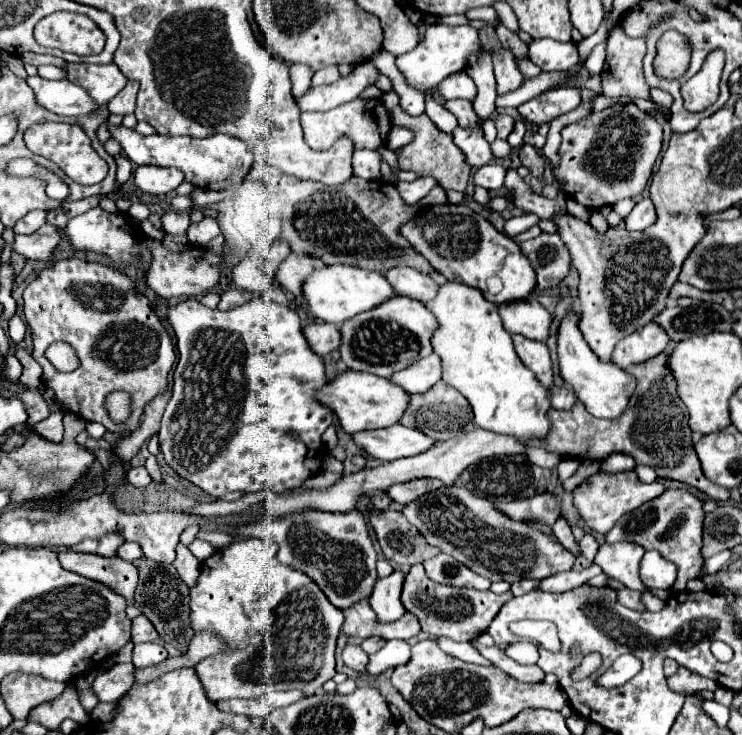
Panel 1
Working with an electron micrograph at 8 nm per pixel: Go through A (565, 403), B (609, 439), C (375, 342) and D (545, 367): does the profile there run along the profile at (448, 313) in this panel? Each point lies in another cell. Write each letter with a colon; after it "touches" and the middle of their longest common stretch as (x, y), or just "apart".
A: touches (550, 398)
B: touches (550, 425)
C: touches (435, 329)
D: touches (526, 365)

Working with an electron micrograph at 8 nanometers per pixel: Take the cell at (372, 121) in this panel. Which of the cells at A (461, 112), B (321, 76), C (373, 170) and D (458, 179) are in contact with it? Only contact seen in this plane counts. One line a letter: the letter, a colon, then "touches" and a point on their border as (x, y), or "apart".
A: apart
B: apart
C: touches (366, 149)
D: touches (390, 118)

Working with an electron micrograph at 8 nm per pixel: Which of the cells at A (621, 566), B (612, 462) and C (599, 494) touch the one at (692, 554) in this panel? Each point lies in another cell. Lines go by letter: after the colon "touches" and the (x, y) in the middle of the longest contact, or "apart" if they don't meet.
A: touches (627, 541)
B: apart
C: touches (634, 509)

